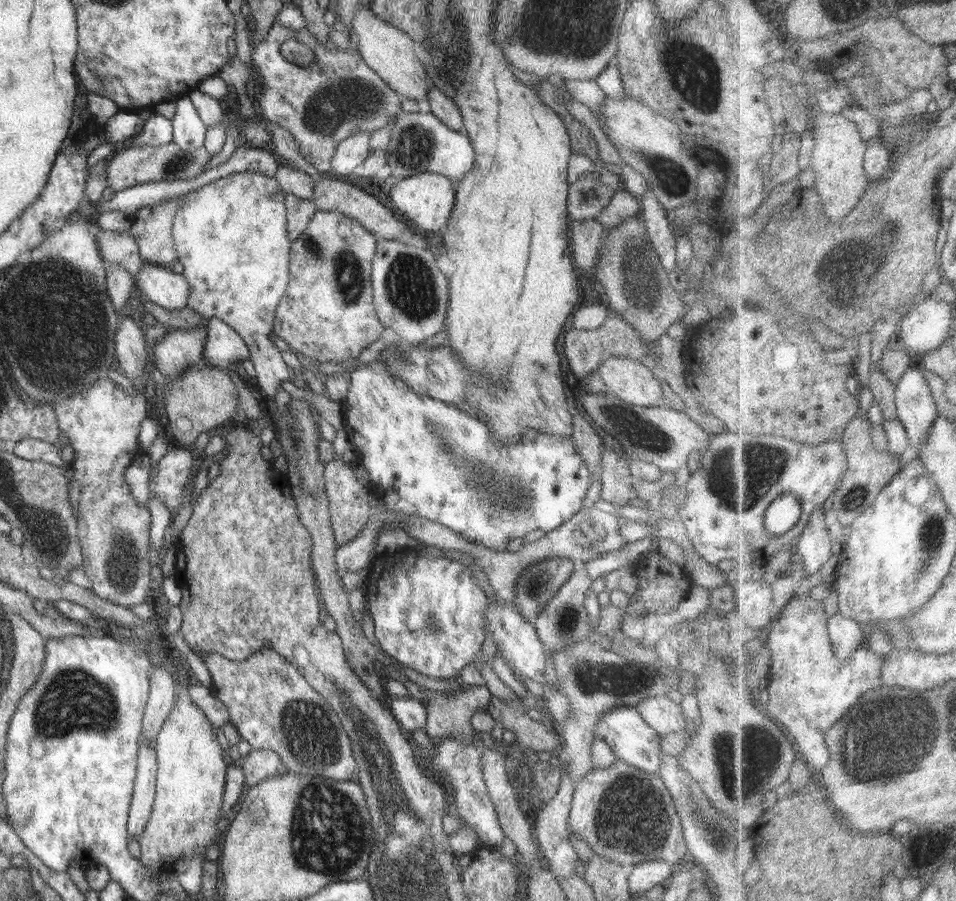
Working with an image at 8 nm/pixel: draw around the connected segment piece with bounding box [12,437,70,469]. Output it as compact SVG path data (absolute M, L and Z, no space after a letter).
M34 437L26 438L18 442L14 450L12 450L12 454L26 461L39 461L58 468L64 467L68 469L70 462L64 462L58 450L56 444L51 444L44 440L37 440Z

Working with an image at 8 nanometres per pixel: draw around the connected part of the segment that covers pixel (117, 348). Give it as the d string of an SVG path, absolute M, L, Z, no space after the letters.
M123 317L117 326L114 338L115 363L120 366L130 380L144 374L147 364L145 329L134 318Z

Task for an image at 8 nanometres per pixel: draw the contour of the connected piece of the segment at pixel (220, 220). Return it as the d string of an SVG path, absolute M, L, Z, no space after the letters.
M256 171L232 173L182 195L184 201L176 209L171 228L176 261L184 266L183 276L190 286L187 307L206 319L220 318L244 339L256 370L258 388L269 402L274 402L282 380L295 382L297 379L296 371L286 364L280 350L270 341L276 307L290 278L291 241L287 236L285 196L275 177Z

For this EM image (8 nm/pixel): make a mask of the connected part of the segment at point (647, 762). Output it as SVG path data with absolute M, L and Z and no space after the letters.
M614 706L610 712L604 712L596 722L593 737L604 739L612 747L612 752L617 759L648 773L659 774L662 765L662 750L660 736L640 716L634 706Z

